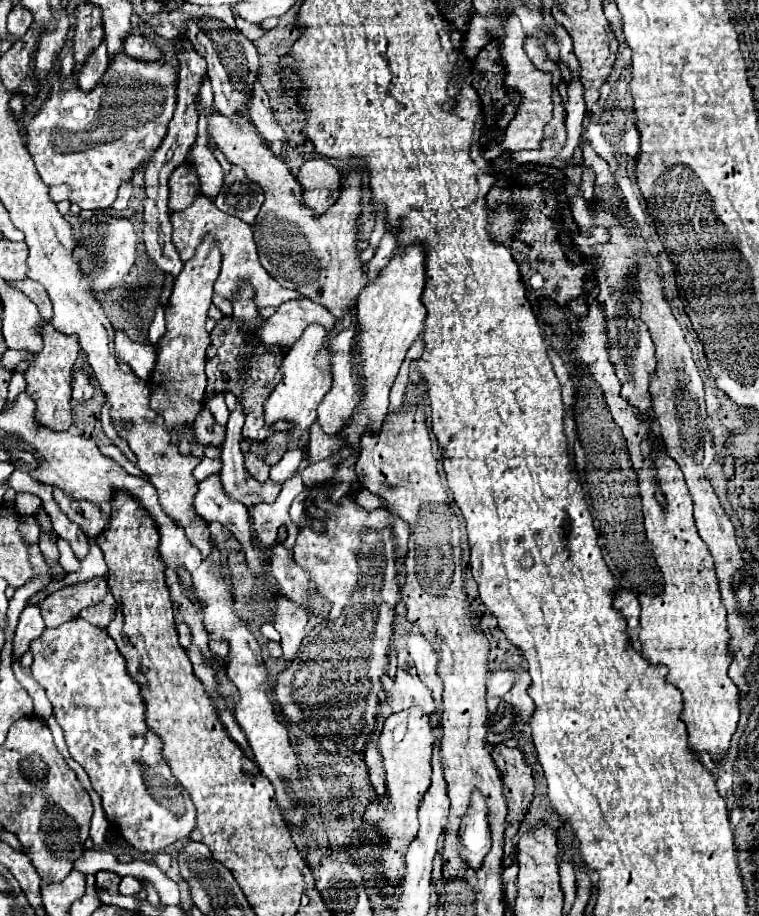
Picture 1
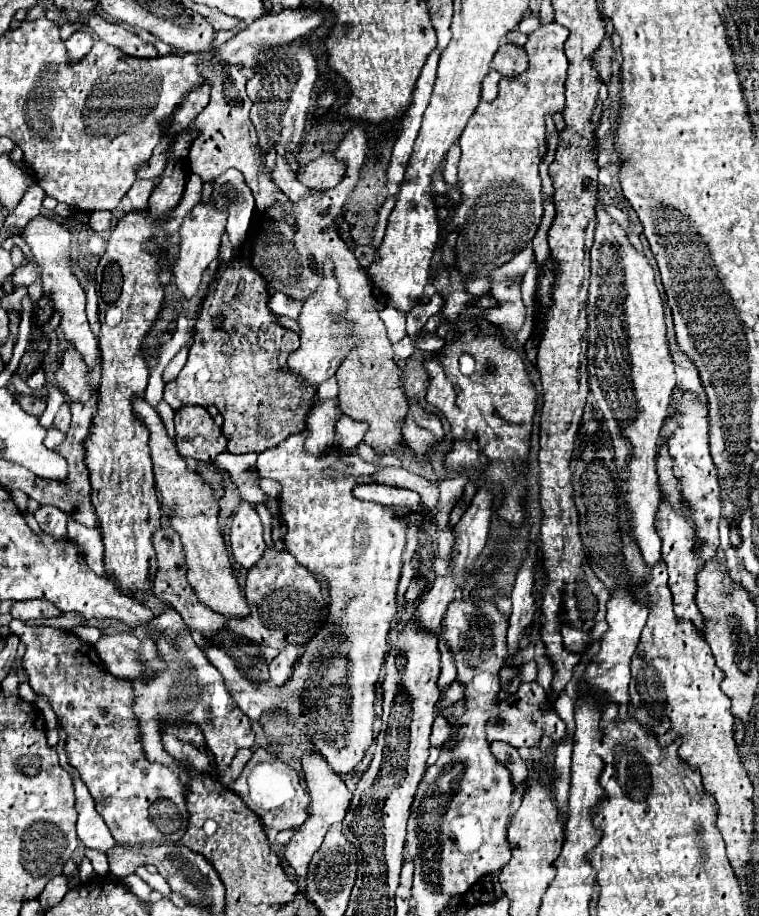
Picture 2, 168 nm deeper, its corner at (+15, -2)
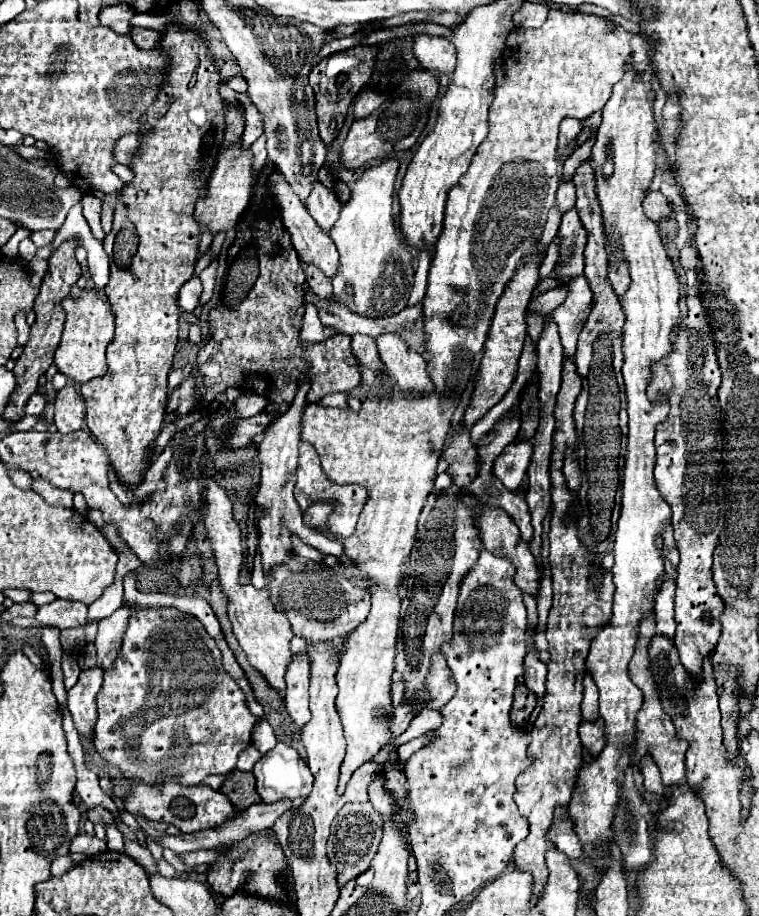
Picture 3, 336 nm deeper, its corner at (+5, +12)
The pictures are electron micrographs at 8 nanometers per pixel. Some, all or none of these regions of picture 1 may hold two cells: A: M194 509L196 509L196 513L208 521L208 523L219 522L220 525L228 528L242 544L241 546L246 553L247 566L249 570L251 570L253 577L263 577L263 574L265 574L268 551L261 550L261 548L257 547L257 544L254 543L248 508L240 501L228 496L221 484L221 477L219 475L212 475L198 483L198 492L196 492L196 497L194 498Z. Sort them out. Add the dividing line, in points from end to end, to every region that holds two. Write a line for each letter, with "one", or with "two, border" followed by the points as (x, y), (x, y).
A: one

